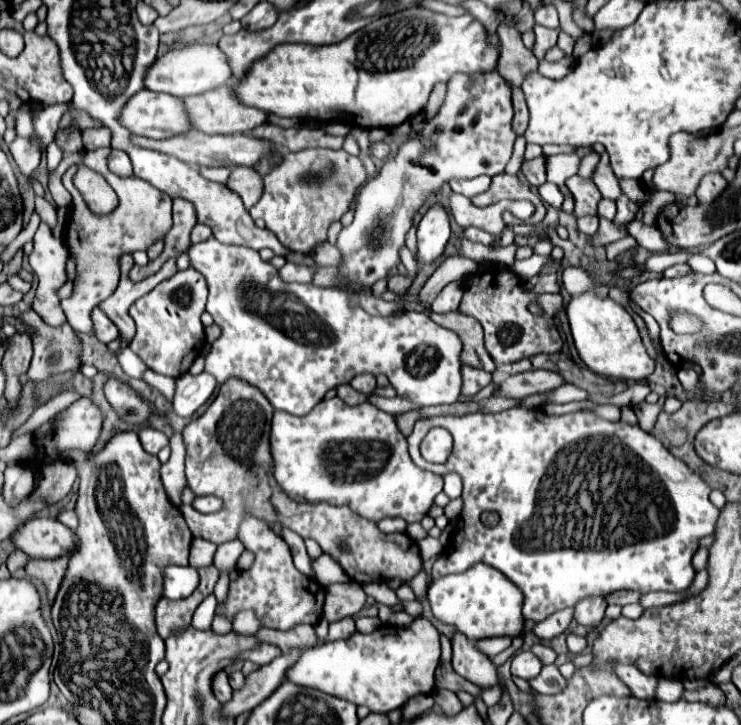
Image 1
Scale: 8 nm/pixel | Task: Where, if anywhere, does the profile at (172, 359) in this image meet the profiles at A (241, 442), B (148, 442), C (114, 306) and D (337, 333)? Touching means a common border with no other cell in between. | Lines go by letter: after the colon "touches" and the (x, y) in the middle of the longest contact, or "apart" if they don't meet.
A: apart
B: apart
C: touches (143, 295)
D: touches (205, 282)

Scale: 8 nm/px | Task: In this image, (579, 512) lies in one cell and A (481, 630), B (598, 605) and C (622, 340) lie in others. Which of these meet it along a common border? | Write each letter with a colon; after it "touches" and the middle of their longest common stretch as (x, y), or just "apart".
A: touches (498, 571)
B: touches (589, 597)
C: apart

